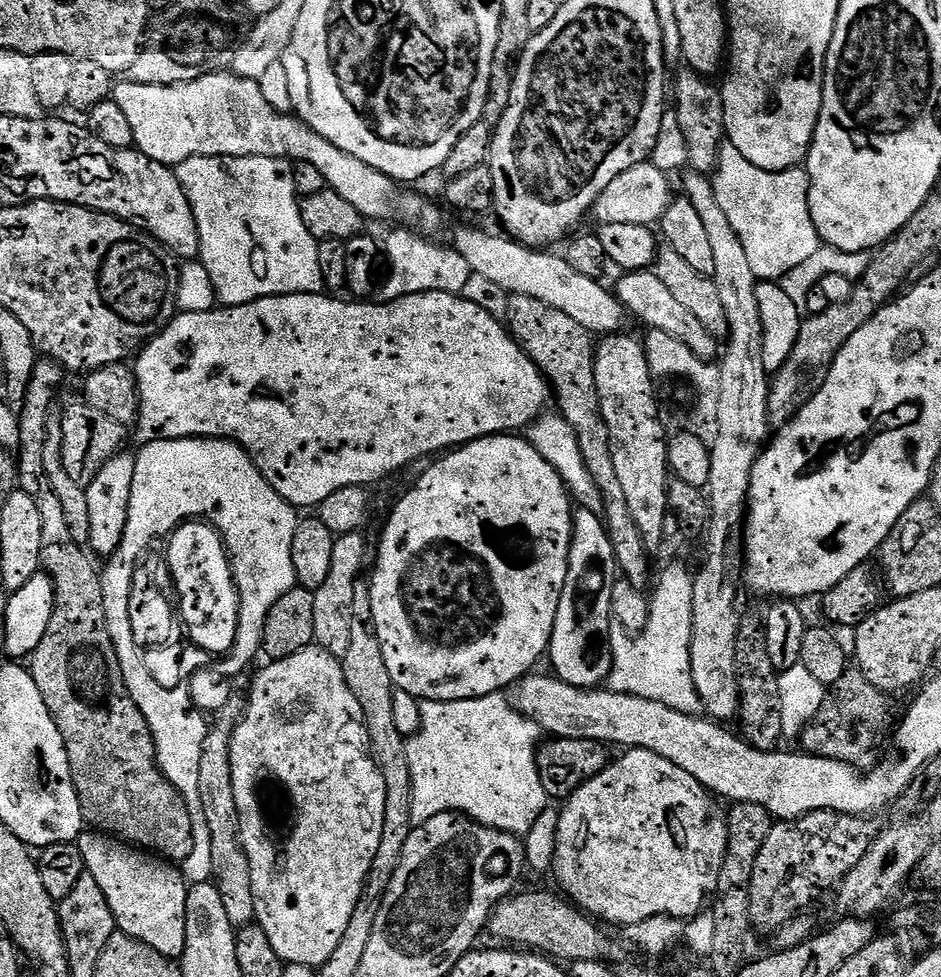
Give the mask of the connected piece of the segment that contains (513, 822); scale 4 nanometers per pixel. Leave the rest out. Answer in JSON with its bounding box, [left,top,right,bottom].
[406,694,560,871]

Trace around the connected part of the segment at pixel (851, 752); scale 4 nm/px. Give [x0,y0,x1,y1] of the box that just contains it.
[799,672,893,770]

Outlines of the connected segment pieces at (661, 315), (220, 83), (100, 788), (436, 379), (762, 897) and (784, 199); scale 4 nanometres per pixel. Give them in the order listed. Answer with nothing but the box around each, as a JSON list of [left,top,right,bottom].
[[614,271,717,362],[114,70,397,221],[16,358,194,862],[134,292,550,510],[750,812,881,934],[711,143,822,282]]

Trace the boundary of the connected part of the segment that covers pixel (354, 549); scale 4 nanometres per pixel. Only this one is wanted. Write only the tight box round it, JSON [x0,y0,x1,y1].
[314,532,364,658]

